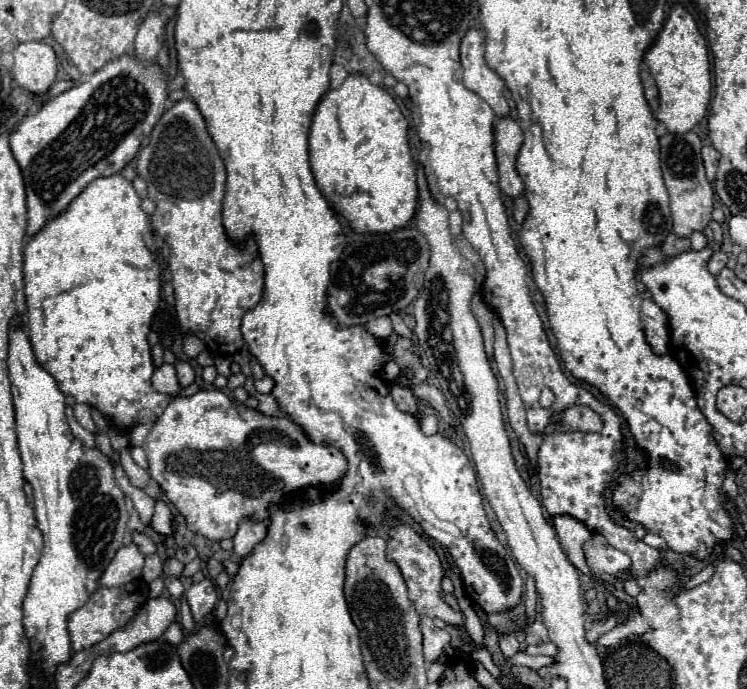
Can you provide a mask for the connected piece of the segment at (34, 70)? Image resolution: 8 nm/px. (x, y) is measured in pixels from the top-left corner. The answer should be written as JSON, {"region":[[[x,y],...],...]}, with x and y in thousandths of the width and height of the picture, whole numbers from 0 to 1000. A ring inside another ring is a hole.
{"region":[[[54,60],[24,62],[16,80],[19,80],[19,94],[13,100],[16,112],[35,132],[56,138],[75,118],[78,89],[67,65]]]}

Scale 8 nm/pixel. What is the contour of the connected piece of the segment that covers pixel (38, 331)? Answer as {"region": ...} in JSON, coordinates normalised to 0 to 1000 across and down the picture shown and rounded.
{"region":[[[161,251],[147,254],[147,257],[134,257],[118,266],[112,277],[91,298],[88,306],[80,312],[64,318],[64,324],[35,350],[32,358],[32,425],[35,425],[35,443],[37,443],[37,489],[46,507],[46,515],[51,527],[75,550],[80,567],[86,573],[96,573],[102,585],[115,585],[120,591],[129,591],[137,602],[147,608],[147,614],[155,623],[174,623],[182,614],[203,614],[209,605],[220,597],[220,591],[228,585],[228,573],[209,570],[201,547],[206,541],[206,527],[201,515],[201,501],[198,501],[198,485],[201,482],[201,466],[206,451],[212,448],[214,440],[214,388],[209,379],[209,358],[206,358],[206,338],[198,312],[187,300],[187,286],[182,283],[177,266],[166,260]]]}

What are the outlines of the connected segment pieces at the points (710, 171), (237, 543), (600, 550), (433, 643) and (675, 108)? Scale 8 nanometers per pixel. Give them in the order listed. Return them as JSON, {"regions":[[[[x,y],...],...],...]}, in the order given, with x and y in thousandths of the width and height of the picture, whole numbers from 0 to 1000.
{"regions":[[[[945,210],[945,213],[940,213],[940,231],[942,231],[942,242],[945,242],[945,260],[956,263],[964,222],[953,210]]],[[[327,753],[316,771],[316,776],[311,779],[313,785],[313,803],[319,808],[329,808],[337,803],[340,791],[348,788],[353,779],[356,779],[356,768],[359,768],[359,759],[356,756],[345,756],[345,753]]],[[[787,785],[782,791],[782,806],[784,806],[784,817],[790,823],[790,829],[795,832],[817,832],[817,835],[827,835],[835,826],[843,823],[843,808],[827,797],[822,797],[819,791],[798,791],[795,785]]],[[[565,896],[565,922],[568,922],[568,956],[570,962],[586,959],[594,939],[602,936],[602,919],[586,913],[576,896]]],[[[913,7],[900,10],[886,45],[876,57],[873,68],[862,77],[862,91],[867,94],[884,132],[884,158],[878,173],[886,176],[897,193],[921,193],[945,167],[953,115],[945,60],[937,51],[929,25]]]]}

